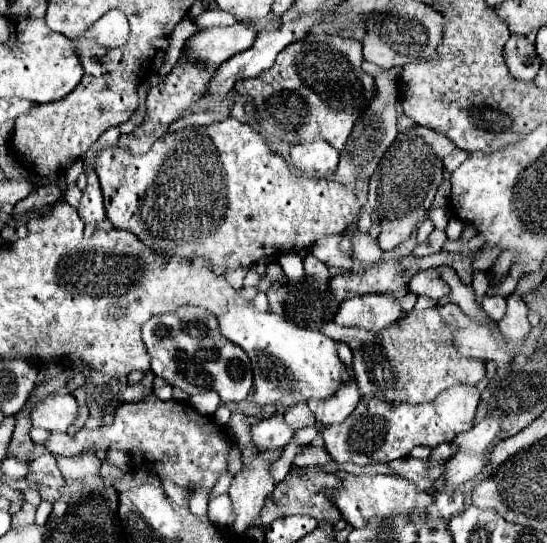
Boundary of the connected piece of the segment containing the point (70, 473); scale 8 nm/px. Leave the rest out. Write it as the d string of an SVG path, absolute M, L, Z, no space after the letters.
M83 452L73 458L57 456L57 464L65 476L65 480L83 480L85 476L97 476L101 460L93 452Z

